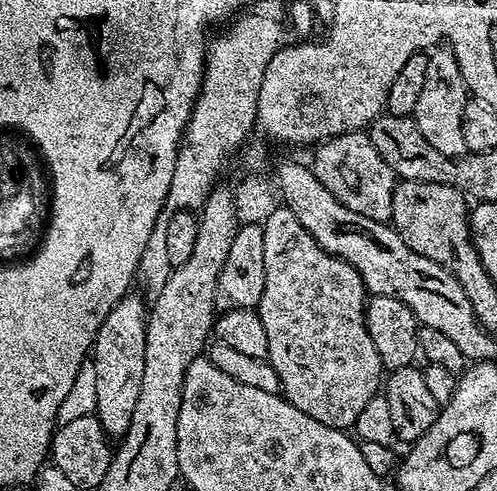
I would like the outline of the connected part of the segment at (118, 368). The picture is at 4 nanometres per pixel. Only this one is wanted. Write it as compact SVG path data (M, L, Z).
M136 292L125 294L123 300L114 304L110 316L102 320L96 341L90 351L90 361L94 364L96 385L96 419L108 433L109 439L119 440L130 428L134 416L134 404L138 404L138 391L142 389L142 367L146 364L146 302Z

